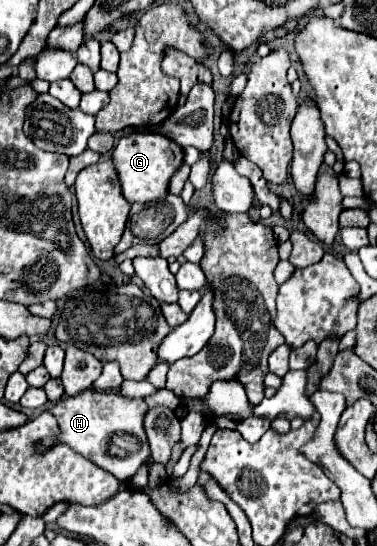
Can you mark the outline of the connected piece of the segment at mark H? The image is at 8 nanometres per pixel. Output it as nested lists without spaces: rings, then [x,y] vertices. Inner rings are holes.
[[[86,390],[78,396],[62,398],[50,408],[54,418],[58,418],[58,432],[46,440],[38,440],[36,450],[42,454],[54,444],[66,444],[66,446],[74,448],[74,452],[86,456],[98,468],[106,468],[106,472],[110,472],[112,476],[118,476],[118,480],[124,482],[124,480],[132,478],[136,474],[138,466],[142,466],[144,460],[150,456],[148,440],[144,434],[146,410],[148,410],[148,406],[142,398],[126,398],[120,392],[96,392],[96,390],[88,392]],[[118,432],[126,432],[126,434],[136,436],[140,440],[140,450],[134,454],[126,454],[124,458],[112,456],[108,450],[108,444],[110,444],[112,436]]]

